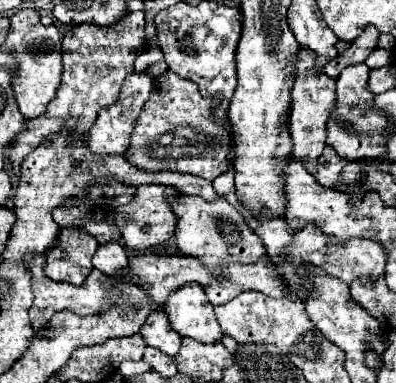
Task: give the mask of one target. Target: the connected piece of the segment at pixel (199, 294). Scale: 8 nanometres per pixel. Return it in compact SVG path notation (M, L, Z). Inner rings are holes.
M186 284L172 292L166 300L164 312L180 336L190 336L206 344L216 344L224 338L214 308L206 300L206 292L200 284Z

